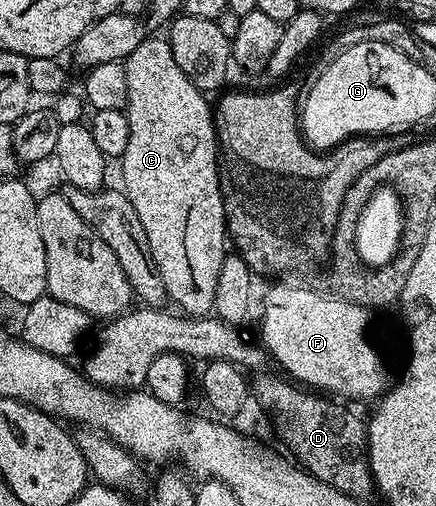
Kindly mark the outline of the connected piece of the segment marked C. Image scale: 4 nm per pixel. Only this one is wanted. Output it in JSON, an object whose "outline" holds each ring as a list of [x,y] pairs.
{"outline":[[[149,36],[142,40],[142,44],[138,44],[138,48],[134,48],[134,52],[130,52],[130,56],[123,61],[126,74],[126,92],[128,93],[128,103],[126,113],[128,123],[130,124],[130,140],[126,144],[126,152],[123,158],[119,159],[118,166],[124,173],[124,184],[122,190],[128,195],[128,198],[134,209],[138,212],[138,217],[142,220],[142,225],[146,230],[146,237],[149,241],[149,250],[153,254],[154,262],[158,266],[158,270],[162,276],[162,282],[165,285],[165,291],[168,293],[168,302],[173,307],[179,308],[188,316],[204,316],[213,309],[215,304],[214,288],[218,288],[218,272],[222,269],[222,260],[226,257],[226,235],[228,226],[224,222],[224,210],[222,192],[220,191],[220,176],[218,163],[218,145],[216,124],[214,121],[214,110],[206,99],[205,91],[198,89],[190,80],[190,76],[186,76],[186,72],[182,72],[182,68],[178,68],[178,60],[174,60],[174,52],[170,48],[167,37]]]}

